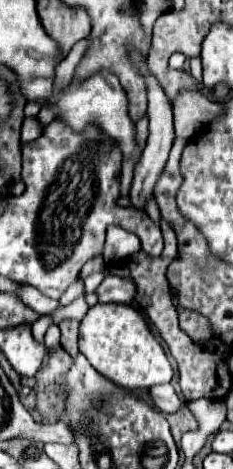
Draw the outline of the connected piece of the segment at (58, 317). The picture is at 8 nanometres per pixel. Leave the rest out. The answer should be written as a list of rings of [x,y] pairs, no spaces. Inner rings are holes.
[[[85,296],[79,297],[68,306],[59,307],[49,314],[52,316],[55,324],[59,324],[63,319],[76,319],[81,321],[89,310],[89,306],[85,300]]]

